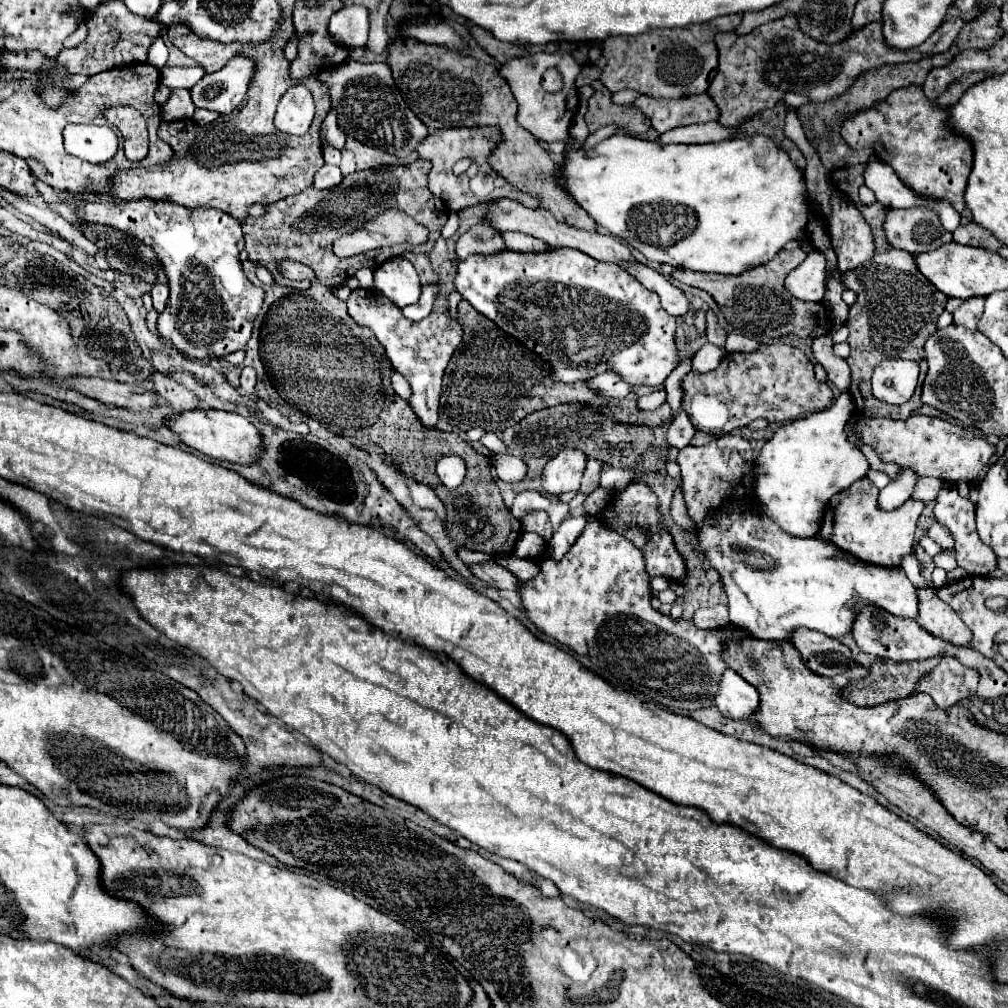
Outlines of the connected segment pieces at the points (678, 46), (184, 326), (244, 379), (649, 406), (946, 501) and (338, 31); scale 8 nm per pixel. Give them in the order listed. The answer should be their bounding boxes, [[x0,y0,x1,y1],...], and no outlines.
[[601,14,741,100],[77,198,265,360],[241,366,257,394],[637,390,665,410],[935,486,997,576],[329,6,369,48]]

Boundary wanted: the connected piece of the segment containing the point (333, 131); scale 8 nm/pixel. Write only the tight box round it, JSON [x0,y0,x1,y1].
[321,110,345,150]

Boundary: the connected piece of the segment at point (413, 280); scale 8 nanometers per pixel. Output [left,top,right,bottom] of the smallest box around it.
[373,256,421,308]

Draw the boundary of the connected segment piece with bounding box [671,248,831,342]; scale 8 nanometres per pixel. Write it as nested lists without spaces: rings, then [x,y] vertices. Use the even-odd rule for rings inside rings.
[[[795,248],[791,252],[781,250],[767,264],[761,264],[761,266],[751,268],[751,270],[737,274],[737,276],[705,274],[705,272],[695,272],[695,270],[685,270],[685,268],[677,268],[671,276],[683,284],[689,284],[689,286],[695,286],[695,288],[709,292],[715,298],[727,324],[737,334],[749,336],[757,342],[783,338],[787,334],[795,334],[799,338],[819,338],[819,336],[825,336],[831,332],[829,316],[827,314],[815,314],[811,310],[813,302],[795,300],[787,290],[783,290],[783,280],[787,278],[787,274],[793,268],[797,268],[805,260],[805,256],[807,254],[801,248]]]

